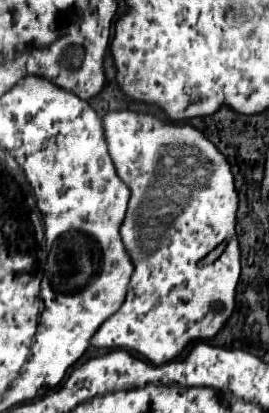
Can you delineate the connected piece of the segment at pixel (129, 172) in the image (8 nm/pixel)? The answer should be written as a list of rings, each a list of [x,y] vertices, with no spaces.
[[[111,110],[103,116],[103,132],[105,132],[105,140],[107,140],[113,164],[117,168],[117,176],[131,190],[129,210],[127,210],[125,222],[121,226],[121,238],[123,238],[125,250],[127,250],[135,270],[133,270],[133,276],[129,282],[129,292],[127,292],[123,306],[111,318],[107,318],[107,322],[103,322],[103,326],[99,326],[99,330],[91,338],[91,346],[95,346],[95,348],[123,348],[129,352],[137,352],[137,354],[145,356],[149,362],[153,362],[155,366],[159,366],[159,364],[171,362],[173,358],[179,358],[189,344],[215,338],[225,328],[227,320],[235,312],[235,294],[237,294],[237,284],[239,284],[239,276],[241,276],[241,248],[239,248],[237,234],[235,234],[239,196],[237,196],[231,164],[219,152],[219,148],[213,142],[209,142],[209,138],[201,130],[197,130],[197,126],[193,126],[191,122],[169,122],[167,118],[161,118],[151,112],[139,112],[139,110]]]

